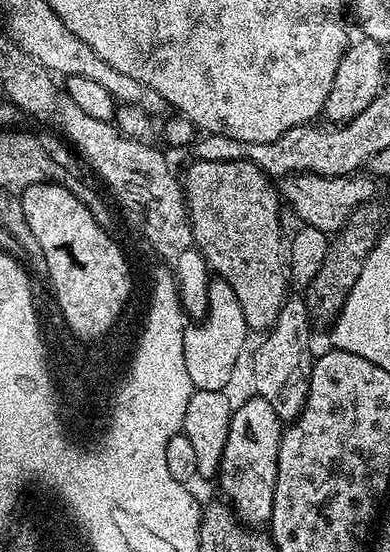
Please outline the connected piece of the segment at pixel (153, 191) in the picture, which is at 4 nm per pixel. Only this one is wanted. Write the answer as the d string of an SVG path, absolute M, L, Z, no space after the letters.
M64 100L61 105L63 111L63 133L75 144L75 149L99 172L99 177L115 192L121 208L127 212L127 217L143 232L143 237L163 257L175 259L186 249L192 248L191 219L187 216L187 203L185 189L175 178L169 162L163 158L162 148L154 149L147 141L136 141L133 137L127 137L115 124L101 119L93 119L81 111L70 100Z

